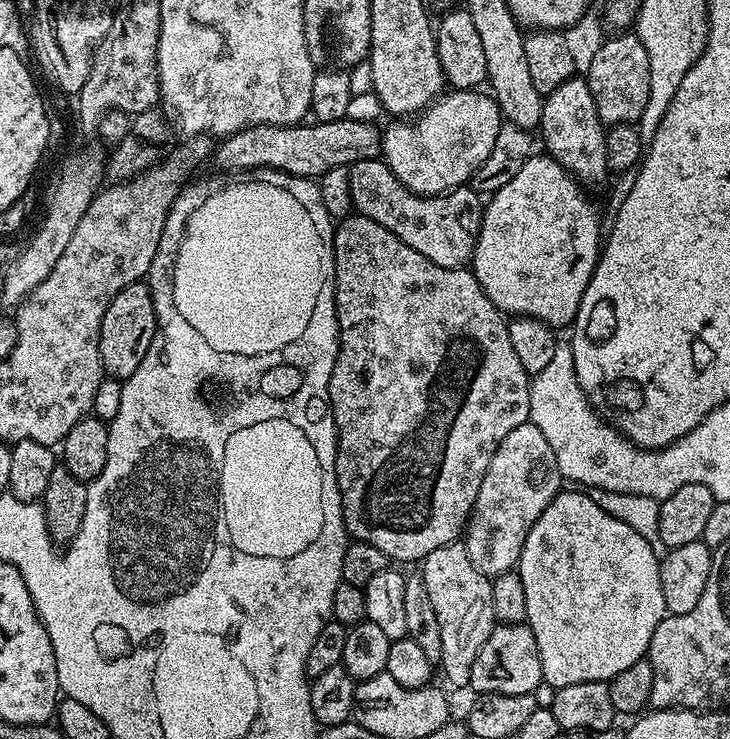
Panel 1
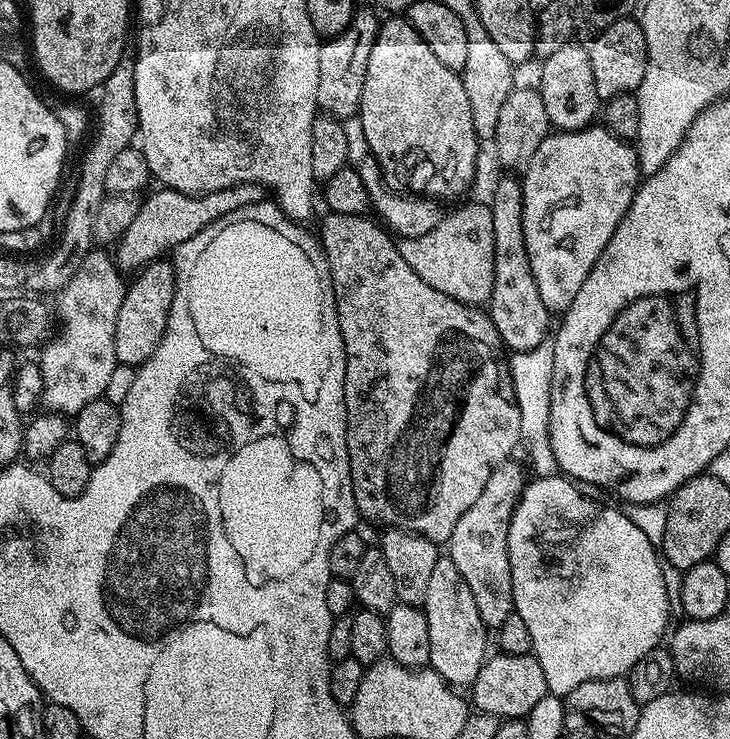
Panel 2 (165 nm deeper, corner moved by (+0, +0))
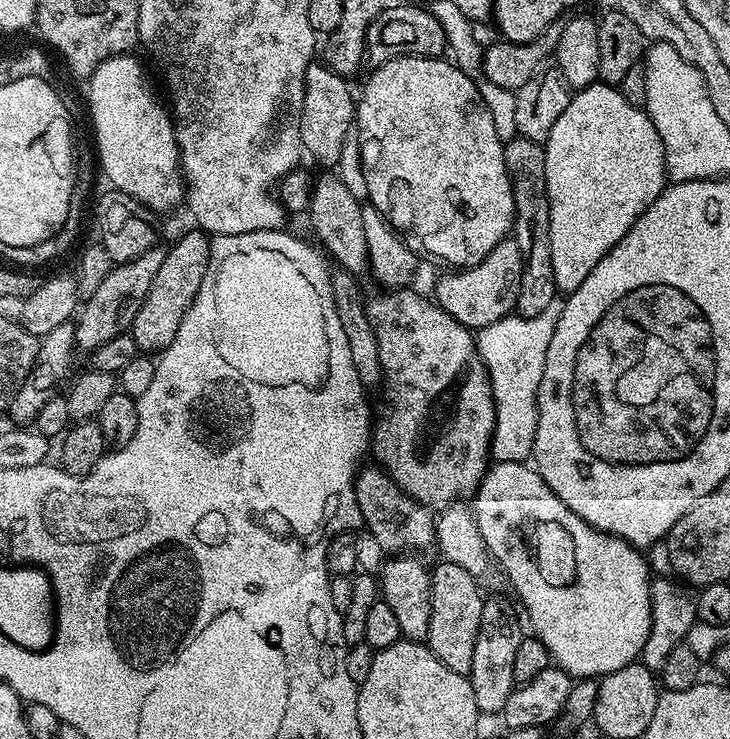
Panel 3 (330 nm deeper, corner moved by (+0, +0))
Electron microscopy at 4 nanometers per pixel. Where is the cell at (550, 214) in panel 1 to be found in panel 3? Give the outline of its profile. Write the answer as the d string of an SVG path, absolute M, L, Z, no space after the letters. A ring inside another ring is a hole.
M603 82L579 89L569 99L543 146L550 206L550 258L554 262L557 293L567 294L586 282L590 270L598 266L600 259L628 233L637 218L663 194L668 171L664 165L662 138L658 138L658 130L654 130L647 111L626 102L619 87Z

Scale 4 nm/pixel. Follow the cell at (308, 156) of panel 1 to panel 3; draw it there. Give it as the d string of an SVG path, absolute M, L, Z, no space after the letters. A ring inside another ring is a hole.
M155 246L127 264L113 266L110 274L106 274L106 279L102 281L102 286L98 286L98 290L94 290L94 294L83 301L78 324L82 329L82 344L83 347L85 344L85 349L98 348L131 329L138 310L142 310L142 302L146 302L146 294L150 294L154 274L158 274L158 269L162 267L164 253L163 247Z

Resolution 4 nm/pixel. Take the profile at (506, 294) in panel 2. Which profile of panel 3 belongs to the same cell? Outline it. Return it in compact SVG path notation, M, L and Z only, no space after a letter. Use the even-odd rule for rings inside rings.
M517 136L512 140L504 141L504 157L506 158L506 170L512 183L514 194L515 220L512 222L511 235L520 241L520 247L525 249L524 269L522 270L522 282L518 290L515 311L525 318L534 318L550 306L552 300L557 299L558 293L554 282L554 262L550 258L550 206L548 205L548 191L546 190L546 154L543 144L534 142L525 136Z

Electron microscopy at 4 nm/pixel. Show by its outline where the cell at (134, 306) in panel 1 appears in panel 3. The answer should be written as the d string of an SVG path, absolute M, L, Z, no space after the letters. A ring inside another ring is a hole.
M199 230L191 231L172 249L169 247L165 251L162 267L158 274L154 274L150 294L146 294L146 302L142 302L142 310L138 310L134 318L130 334L141 353L159 354L170 346L170 342L174 342L174 334L178 334L178 326L182 326L182 318L186 318L186 310L190 310L198 294L198 286L202 286L210 258L210 240Z

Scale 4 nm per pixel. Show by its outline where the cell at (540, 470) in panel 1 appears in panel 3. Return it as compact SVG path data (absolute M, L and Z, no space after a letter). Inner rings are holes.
M485 599L482 606L482 622L478 626L478 642L474 642L474 663L467 676L474 690L474 702L481 713L503 713L506 698L510 698L516 687L514 678L514 653L522 639L520 624L512 613L512 608L504 600Z

